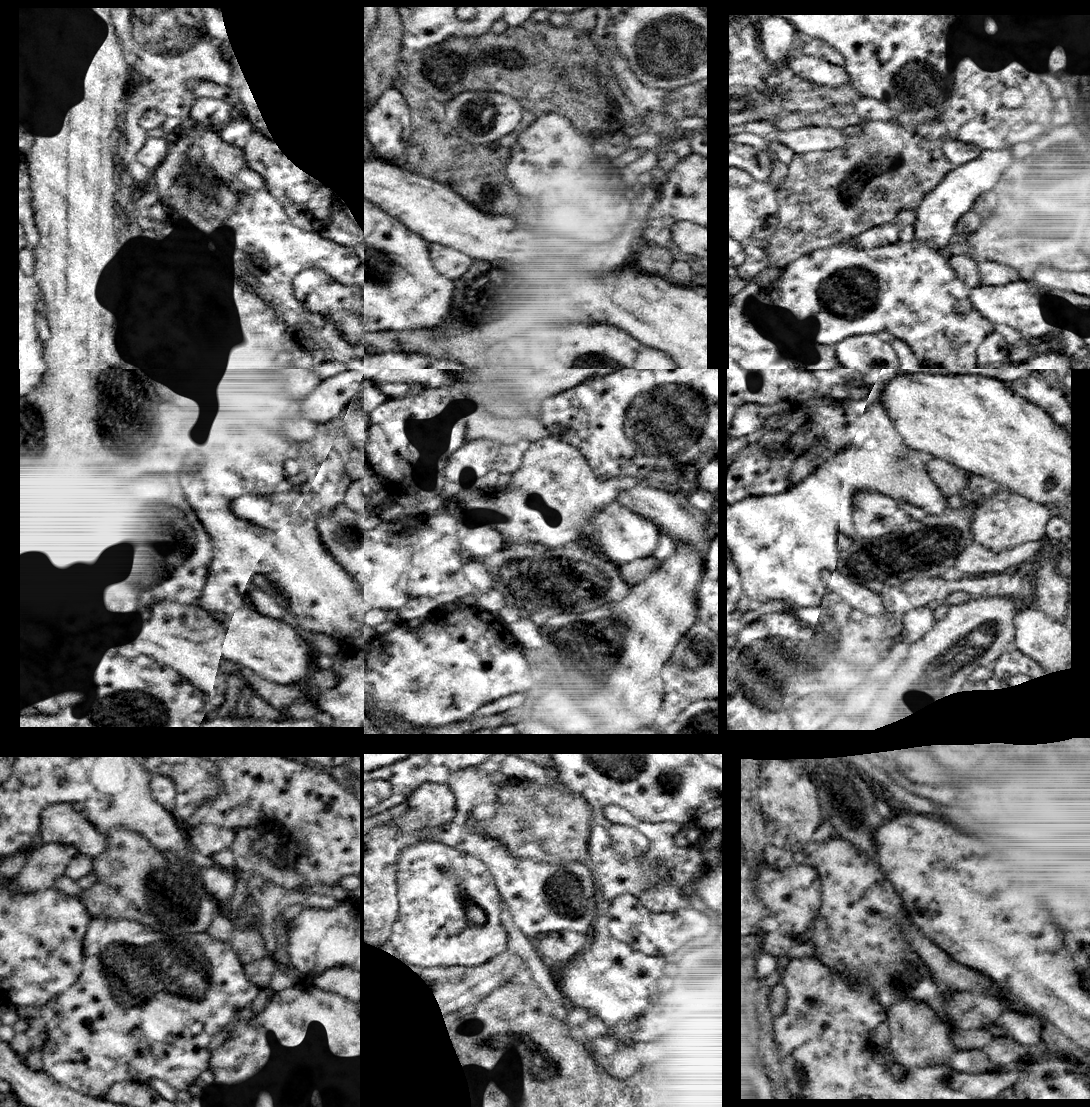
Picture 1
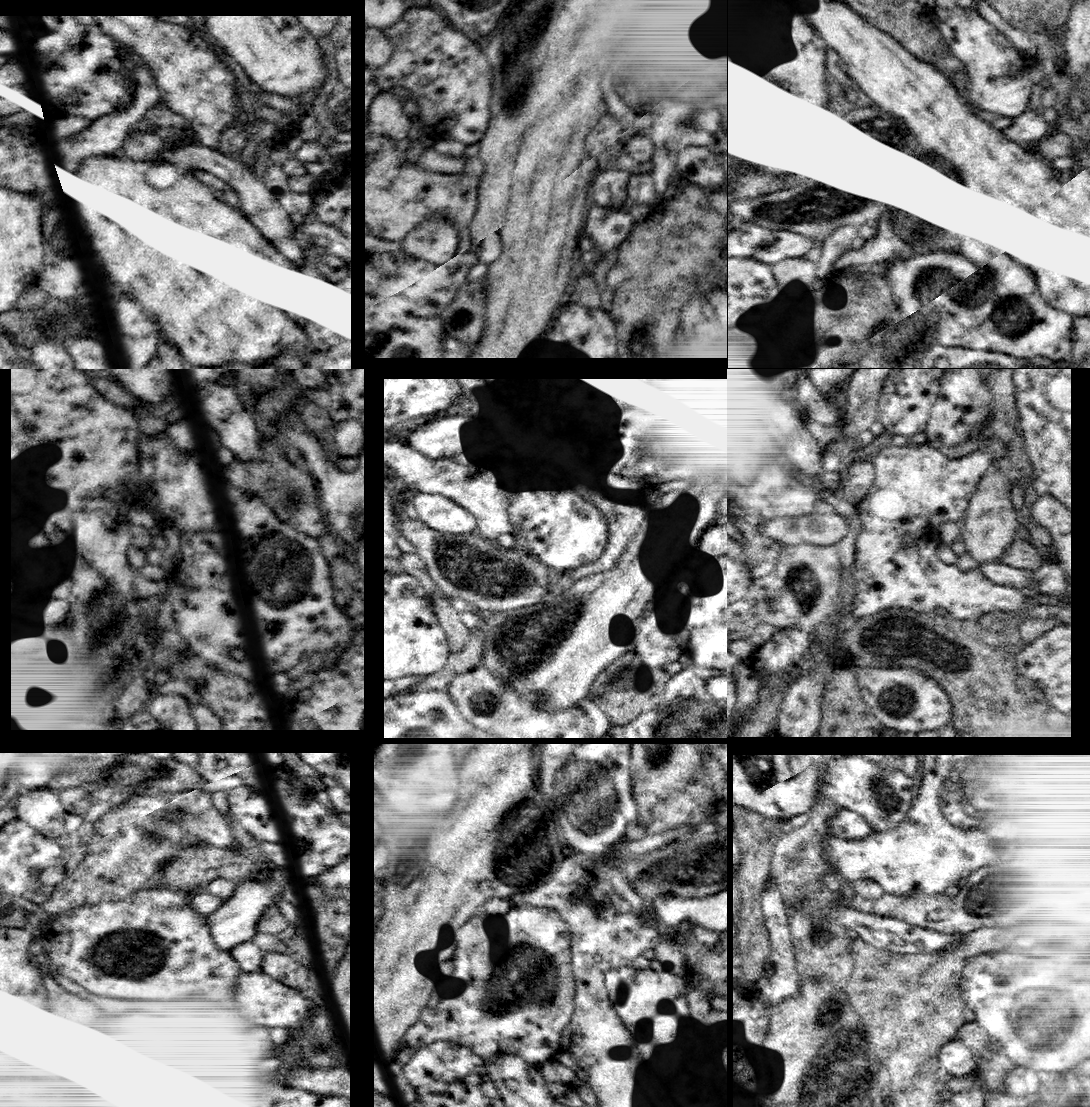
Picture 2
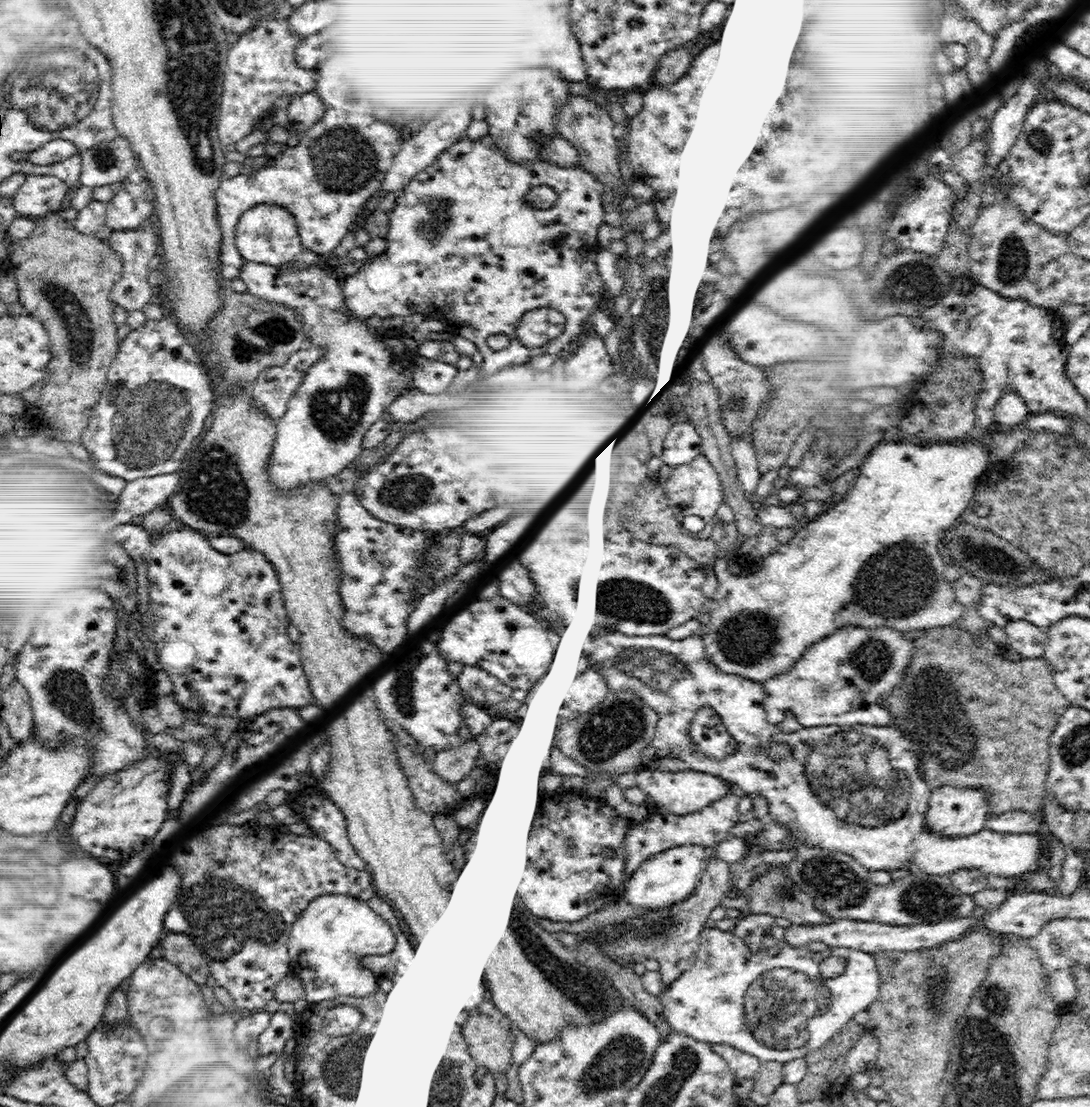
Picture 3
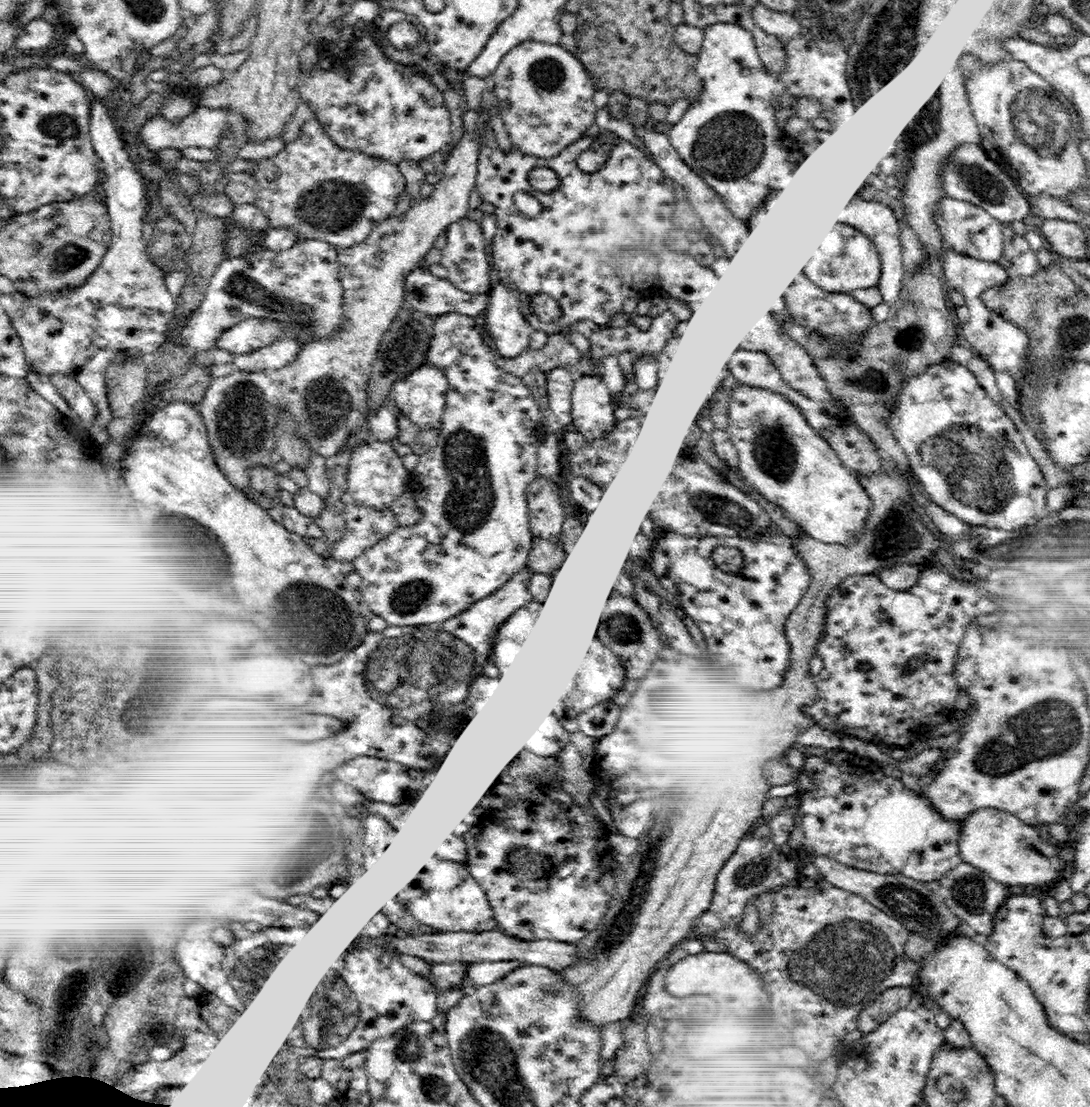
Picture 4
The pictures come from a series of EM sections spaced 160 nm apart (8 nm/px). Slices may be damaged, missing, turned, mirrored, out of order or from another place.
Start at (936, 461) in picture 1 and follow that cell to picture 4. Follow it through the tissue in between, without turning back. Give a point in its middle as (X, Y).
(892, 1001)

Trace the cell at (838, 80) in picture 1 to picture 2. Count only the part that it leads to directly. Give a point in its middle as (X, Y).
(174, 711)

